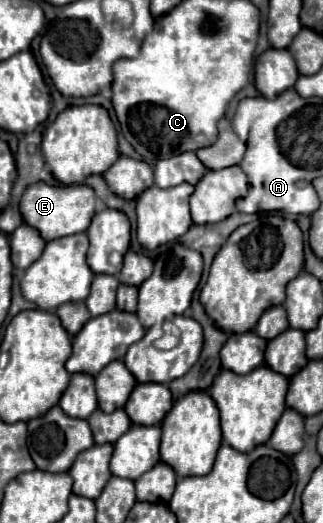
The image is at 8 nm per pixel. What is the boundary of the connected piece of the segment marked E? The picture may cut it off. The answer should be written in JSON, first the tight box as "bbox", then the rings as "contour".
{"bbox":[21,183,95,239],"contour":[[[35,183],[25,189],[21,197],[21,215],[25,223],[39,231],[39,235],[49,239],[59,239],[65,235],[75,235],[87,231],[93,215],[95,215],[95,191],[87,185],[47,185]]]}

